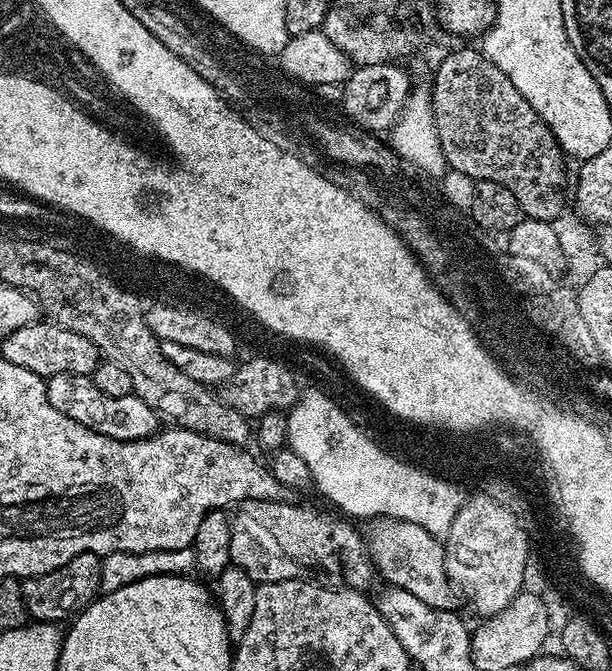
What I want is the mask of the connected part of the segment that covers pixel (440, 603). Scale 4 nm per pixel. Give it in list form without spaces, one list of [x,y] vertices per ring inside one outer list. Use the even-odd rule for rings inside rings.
[[[402,518],[376,520],[366,528],[366,543],[375,571],[385,576],[387,583],[401,588],[426,602],[427,606],[455,609],[458,593],[448,578],[444,565],[445,545],[429,529]]]

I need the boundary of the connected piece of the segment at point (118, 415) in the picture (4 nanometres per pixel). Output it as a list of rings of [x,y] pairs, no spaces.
[[[63,372],[47,377],[48,397],[50,406],[54,410],[62,410],[66,418],[74,418],[82,426],[94,430],[103,436],[109,436],[115,440],[145,440],[147,436],[155,436],[161,431],[162,420],[142,398],[137,396],[123,396],[122,398],[110,398],[110,394],[102,394],[98,386],[87,376],[79,376],[73,372]]]

